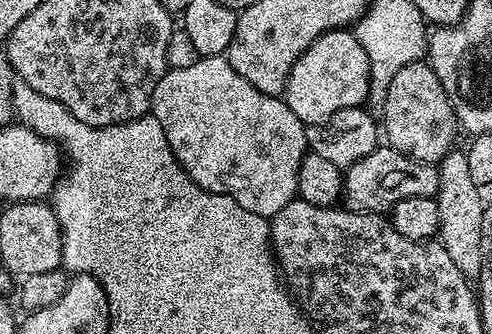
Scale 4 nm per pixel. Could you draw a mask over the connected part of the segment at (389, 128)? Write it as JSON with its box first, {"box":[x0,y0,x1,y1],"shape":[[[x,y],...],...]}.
{"box":[381,61,457,164],"shape":[[[426,61],[407,63],[387,86],[387,95],[381,104],[381,131],[386,142],[402,155],[423,163],[438,164],[456,146],[457,120],[455,110],[431,64]]]}

